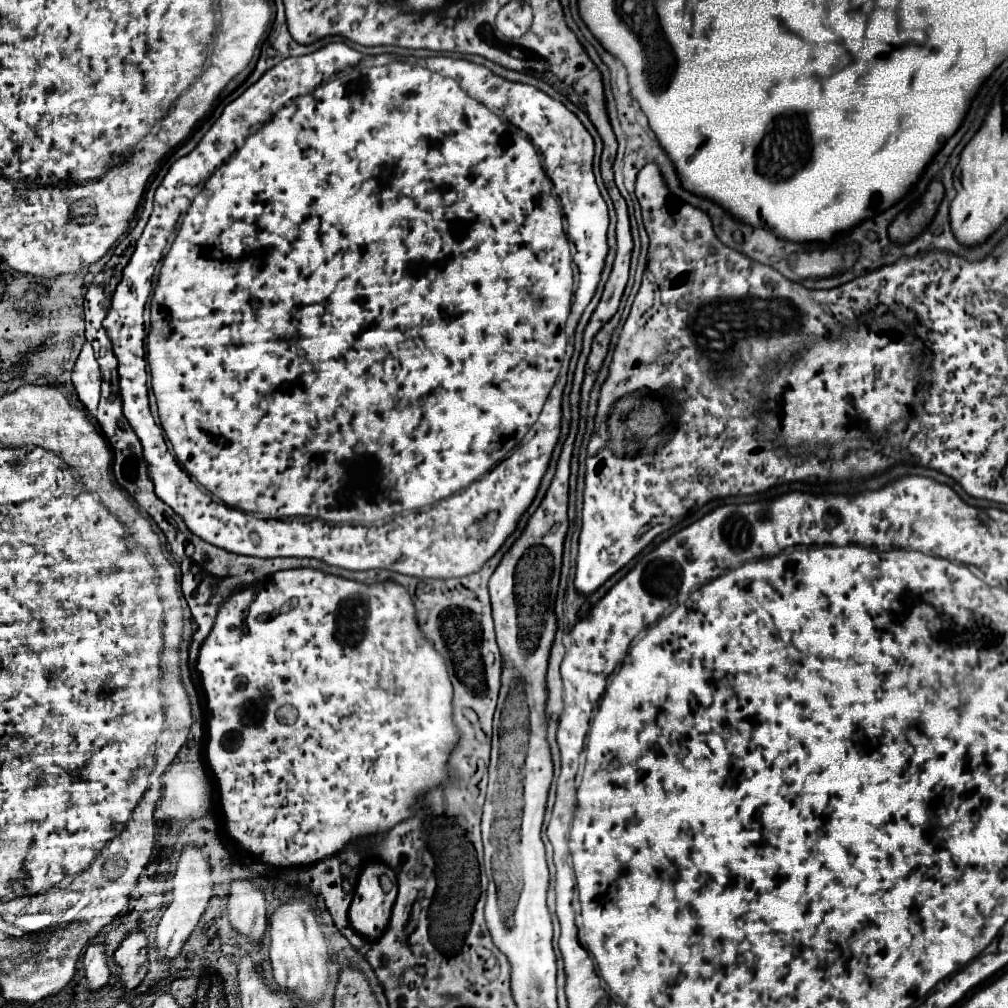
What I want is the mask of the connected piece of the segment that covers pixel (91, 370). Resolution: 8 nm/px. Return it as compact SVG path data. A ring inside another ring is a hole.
M86 344L82 348L82 352L80 352L78 360L76 360L72 382L76 386L80 402L86 406L86 410L90 414L96 414L98 400L100 400L102 376L100 376L100 366L98 366L98 362L94 358L94 352L92 352L90 344Z

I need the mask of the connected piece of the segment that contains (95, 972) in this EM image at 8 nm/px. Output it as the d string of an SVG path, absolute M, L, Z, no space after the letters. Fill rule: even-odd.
M102 942L88 944L86 954L84 954L84 972L86 972L86 978L88 978L92 990L102 988L110 978L110 968L108 968L106 958L108 958L106 944L102 944Z

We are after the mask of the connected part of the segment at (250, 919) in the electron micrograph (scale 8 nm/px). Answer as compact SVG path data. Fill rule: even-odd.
M252 878L232 880L228 896L228 914L232 926L238 932L248 934L254 942L260 942L268 924L264 890Z

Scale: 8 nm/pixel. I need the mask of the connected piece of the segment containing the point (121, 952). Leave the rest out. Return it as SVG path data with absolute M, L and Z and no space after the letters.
M142 928L130 932L114 952L114 962L122 968L122 984L126 990L136 988L148 972L148 938Z

